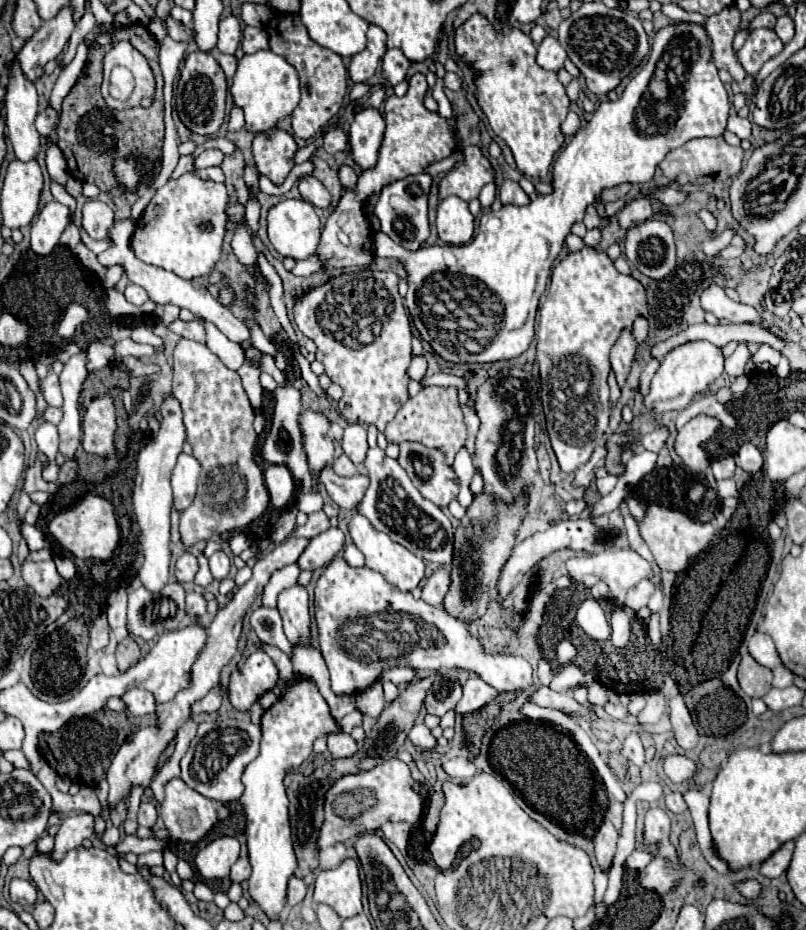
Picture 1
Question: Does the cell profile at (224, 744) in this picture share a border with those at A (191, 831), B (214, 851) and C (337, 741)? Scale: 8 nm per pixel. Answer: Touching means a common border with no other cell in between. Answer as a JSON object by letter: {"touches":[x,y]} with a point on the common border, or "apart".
{"A":{"touches":[198,791]},"B":"apart","C":"apart"}

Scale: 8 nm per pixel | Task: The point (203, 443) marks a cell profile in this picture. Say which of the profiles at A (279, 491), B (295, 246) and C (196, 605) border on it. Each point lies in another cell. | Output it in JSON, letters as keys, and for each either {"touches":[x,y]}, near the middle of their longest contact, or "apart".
{"A":{"touches":[266,487]},"B":"apart","C":"apart"}

